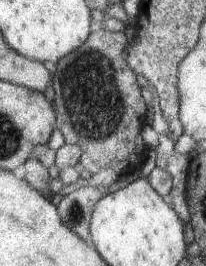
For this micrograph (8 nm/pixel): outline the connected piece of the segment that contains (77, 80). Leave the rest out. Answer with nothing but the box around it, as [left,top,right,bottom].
[50,29,151,175]

